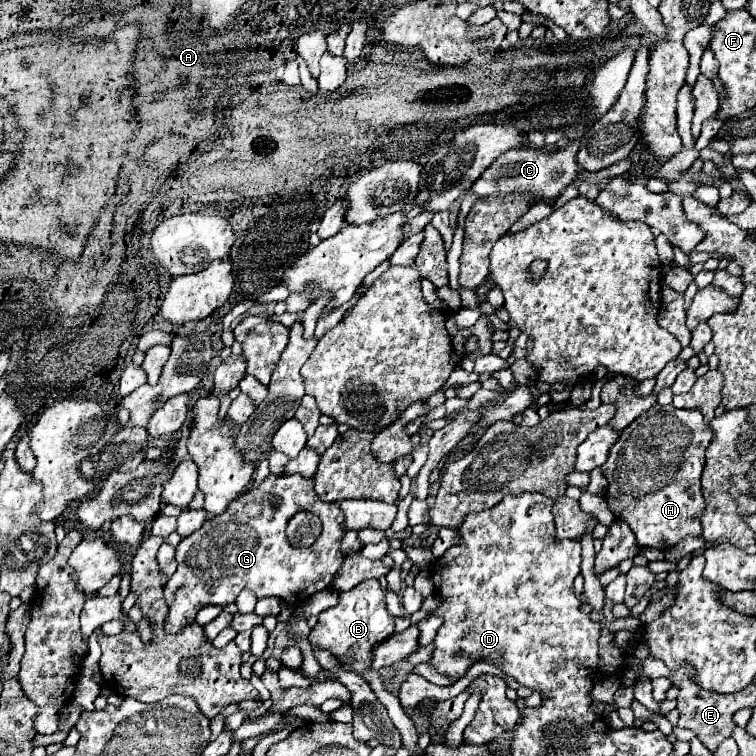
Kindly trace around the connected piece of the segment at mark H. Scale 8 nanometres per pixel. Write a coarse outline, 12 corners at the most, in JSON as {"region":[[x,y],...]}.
{"region":[[653,405],[601,465],[643,549],[701,535],[713,435]]}

